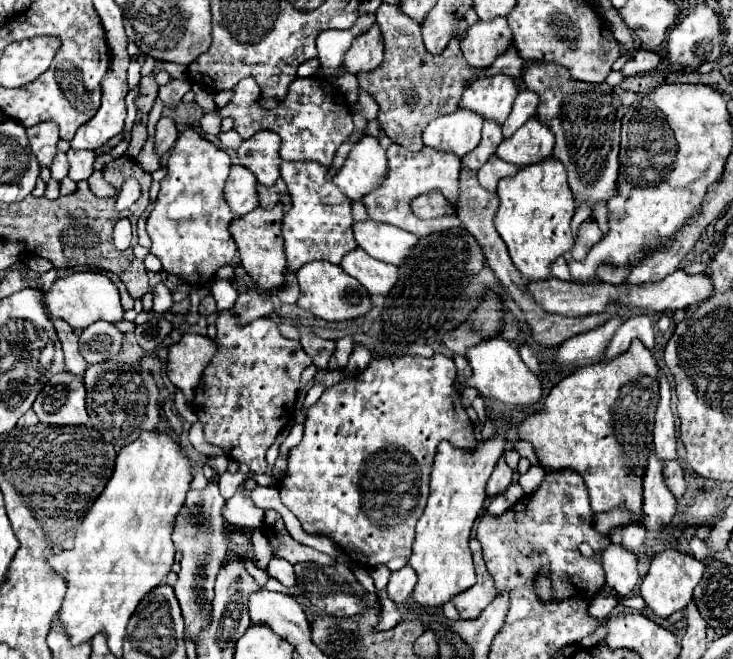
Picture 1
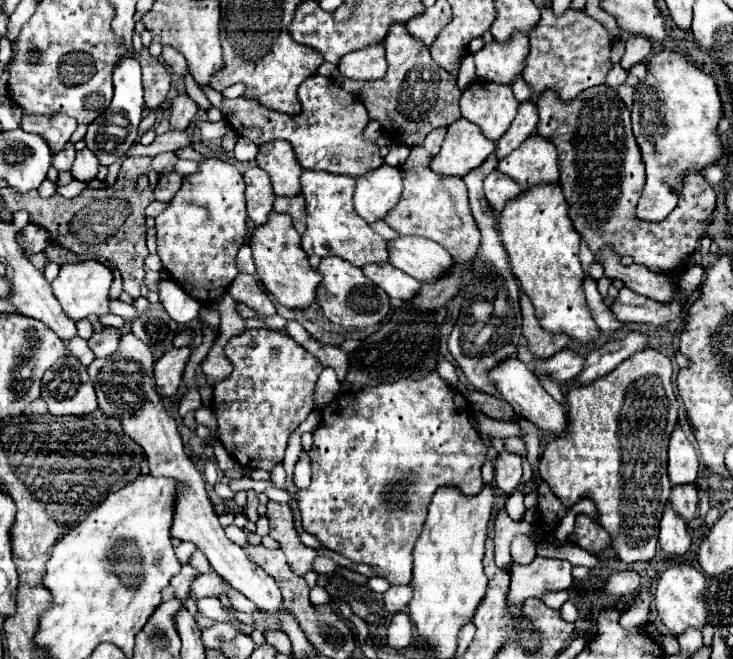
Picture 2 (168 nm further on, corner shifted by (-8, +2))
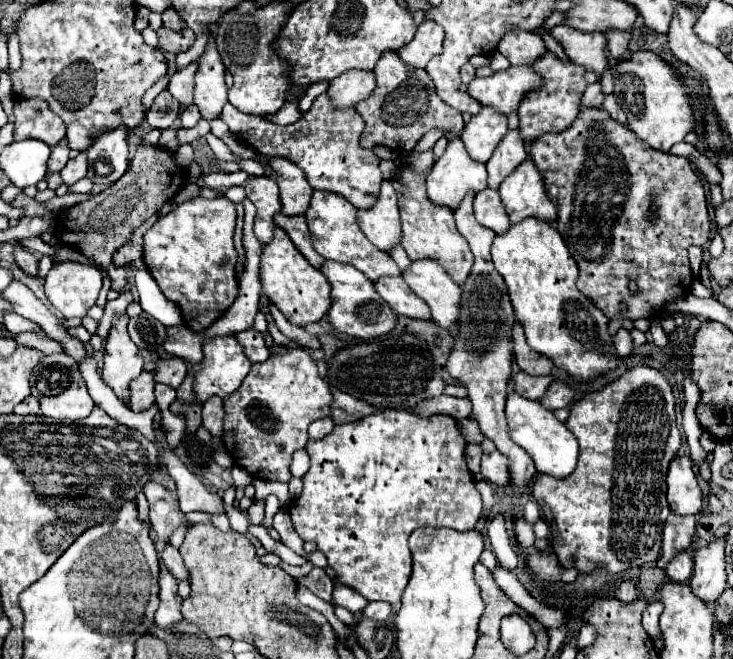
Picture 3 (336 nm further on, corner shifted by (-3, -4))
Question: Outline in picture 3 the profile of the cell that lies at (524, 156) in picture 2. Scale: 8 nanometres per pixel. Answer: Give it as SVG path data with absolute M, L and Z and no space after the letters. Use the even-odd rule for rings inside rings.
M529 158L519 164L515 174L509 174L507 180L503 180L503 186L499 186L499 196L511 224L525 218L539 218L545 222L553 222L557 218L557 210L547 198L543 178Z

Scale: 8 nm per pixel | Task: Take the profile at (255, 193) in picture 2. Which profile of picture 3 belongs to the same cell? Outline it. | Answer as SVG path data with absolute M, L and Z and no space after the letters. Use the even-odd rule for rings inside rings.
M255 176L255 178L247 180L245 192L247 192L247 198L257 208L255 236L263 246L267 246L273 240L273 230L275 230L273 218L281 212L277 182L267 176L261 176L261 178Z

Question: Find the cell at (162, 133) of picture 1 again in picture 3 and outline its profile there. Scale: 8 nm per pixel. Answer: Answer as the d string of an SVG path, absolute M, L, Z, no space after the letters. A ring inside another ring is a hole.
M193 60L189 66L177 70L173 76L171 76L171 82L167 86L167 90L181 102L183 108L191 106L193 104L193 86L195 86L195 72L199 68L199 62Z

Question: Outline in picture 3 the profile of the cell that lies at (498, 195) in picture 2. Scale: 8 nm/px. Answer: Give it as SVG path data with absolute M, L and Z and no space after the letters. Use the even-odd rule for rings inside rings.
M485 188L483 194L477 194L473 200L473 212L481 226L493 230L495 234L505 234L511 226L503 204L499 202L499 192Z

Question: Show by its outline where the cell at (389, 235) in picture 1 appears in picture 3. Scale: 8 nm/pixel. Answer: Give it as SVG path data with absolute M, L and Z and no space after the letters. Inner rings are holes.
M431 260L413 262L401 274L409 288L427 302L433 314L433 322L439 328L457 332L457 324L461 318L461 288L451 282L451 276Z

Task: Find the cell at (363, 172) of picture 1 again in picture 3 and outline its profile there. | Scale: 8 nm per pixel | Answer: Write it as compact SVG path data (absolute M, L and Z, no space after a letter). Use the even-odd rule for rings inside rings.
M389 180L381 184L381 194L371 210L359 210L359 224L365 236L383 252L391 252L401 242L401 222L397 194Z

